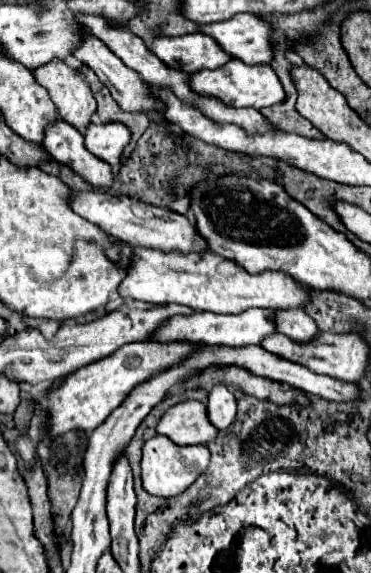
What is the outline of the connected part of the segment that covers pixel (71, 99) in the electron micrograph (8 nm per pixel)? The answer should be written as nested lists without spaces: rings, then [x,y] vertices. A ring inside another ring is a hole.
[[[60,58],[34,68],[32,74],[34,80],[50,92],[60,118],[84,132],[84,128],[90,124],[92,114],[96,112],[96,100],[84,76],[64,64]]]

